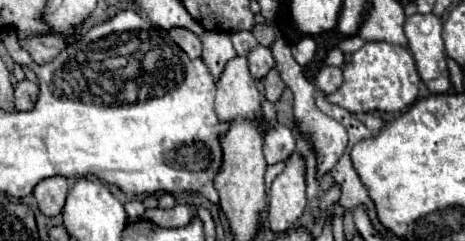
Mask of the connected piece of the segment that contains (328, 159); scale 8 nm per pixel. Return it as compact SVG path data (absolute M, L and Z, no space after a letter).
M276 40L272 44L272 54L274 54L274 60L276 60L276 68L280 70L280 76L282 80L286 82L286 86L292 90L294 94L294 118L296 118L296 128L300 132L306 132L312 142L314 142L314 148L318 152L318 176L322 172L328 172L342 156L346 144L348 144L348 134L344 130L344 126L340 126L336 120L328 118L326 114L322 114L316 104L314 104L314 86L304 78L302 74L302 68L298 66L298 62L292 58L290 54L290 46L284 42L284 40Z

